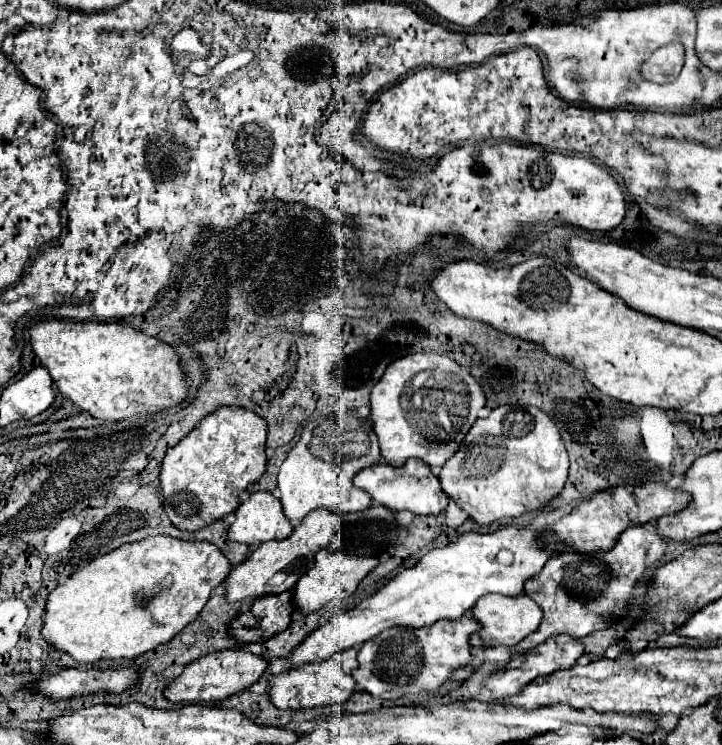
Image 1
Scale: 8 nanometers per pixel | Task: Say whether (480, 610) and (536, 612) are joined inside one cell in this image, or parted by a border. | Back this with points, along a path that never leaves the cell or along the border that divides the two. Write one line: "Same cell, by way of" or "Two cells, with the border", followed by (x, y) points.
Same cell, by way of (483, 609)

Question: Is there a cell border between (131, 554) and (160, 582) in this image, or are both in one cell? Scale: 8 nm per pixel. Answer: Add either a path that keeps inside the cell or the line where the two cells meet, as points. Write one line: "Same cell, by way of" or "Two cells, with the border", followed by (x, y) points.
Same cell, by way of (144, 573)

